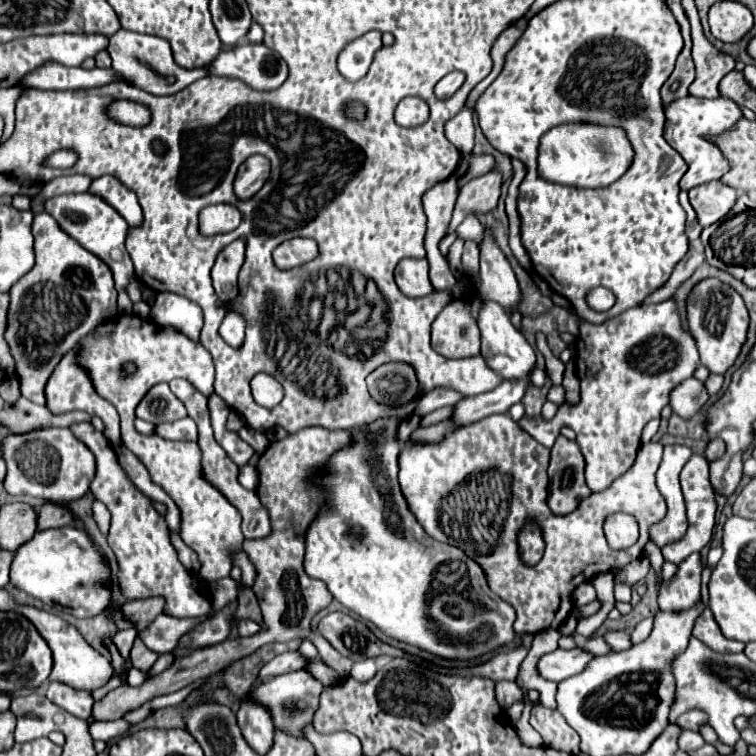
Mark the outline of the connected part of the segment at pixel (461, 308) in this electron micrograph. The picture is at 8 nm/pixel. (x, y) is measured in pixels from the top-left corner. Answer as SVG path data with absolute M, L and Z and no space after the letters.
M468 299L450 301L431 326L431 346L448 359L480 355L480 333Z

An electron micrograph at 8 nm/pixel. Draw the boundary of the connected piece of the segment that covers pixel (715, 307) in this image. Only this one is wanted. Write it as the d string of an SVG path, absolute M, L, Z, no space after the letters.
M706 277L700 283L694 285L686 299L686 321L688 321L688 331L696 341L698 353L700 353L700 363L710 371L710 373L726 373L730 369L746 341L746 331L748 331L748 311L742 301L742 297L726 283L722 283L716 277Z

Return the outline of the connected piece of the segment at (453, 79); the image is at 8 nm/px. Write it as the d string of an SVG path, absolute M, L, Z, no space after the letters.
M451 72L436 84L434 89L435 95L439 99L449 98L462 86L464 81L465 75L462 72Z

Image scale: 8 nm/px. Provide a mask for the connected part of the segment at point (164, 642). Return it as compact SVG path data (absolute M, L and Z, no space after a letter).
M158 615L150 627L140 631L140 639L146 643L146 647L158 655L172 653L182 633L186 633L192 625L198 625L208 619L209 616L199 617L194 621L180 621L174 617Z

